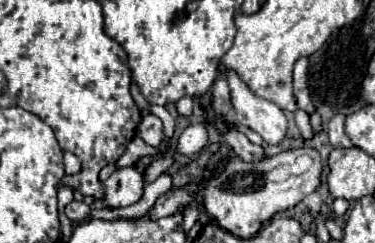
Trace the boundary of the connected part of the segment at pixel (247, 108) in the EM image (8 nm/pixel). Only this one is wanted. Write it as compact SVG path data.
M225 68L223 76L231 88L235 122L255 130L267 144L279 144L287 134L287 118L283 110L277 104L255 96L235 70Z

